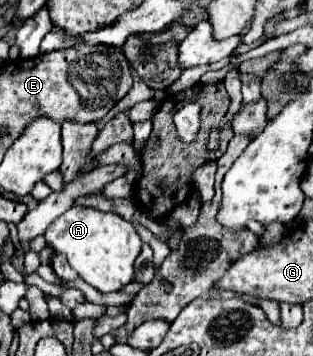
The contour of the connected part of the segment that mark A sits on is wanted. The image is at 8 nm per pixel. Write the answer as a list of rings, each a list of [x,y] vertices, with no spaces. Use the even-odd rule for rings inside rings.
[[[71,206],[45,232],[47,244],[63,254],[77,274],[101,292],[121,290],[133,280],[133,262],[141,254],[143,240],[135,226],[115,212],[101,212],[91,206]]]

